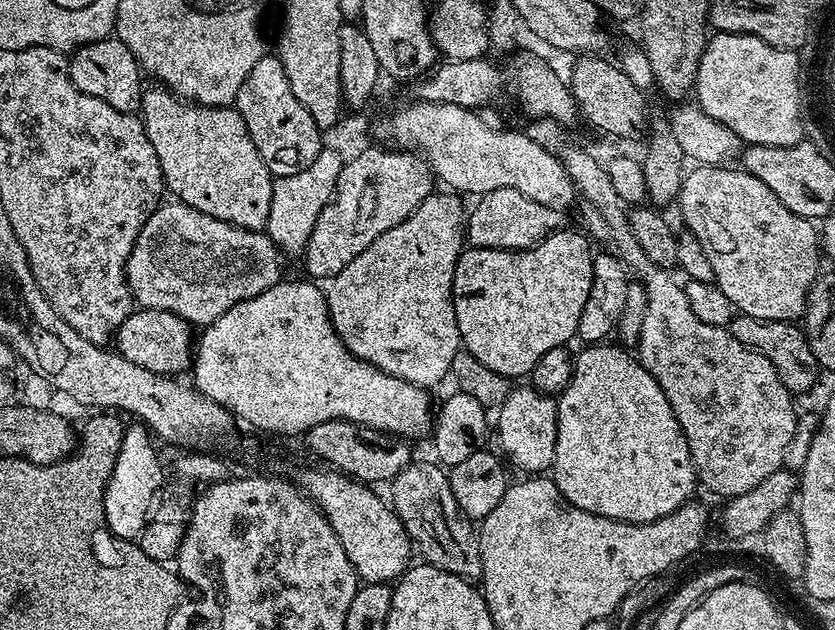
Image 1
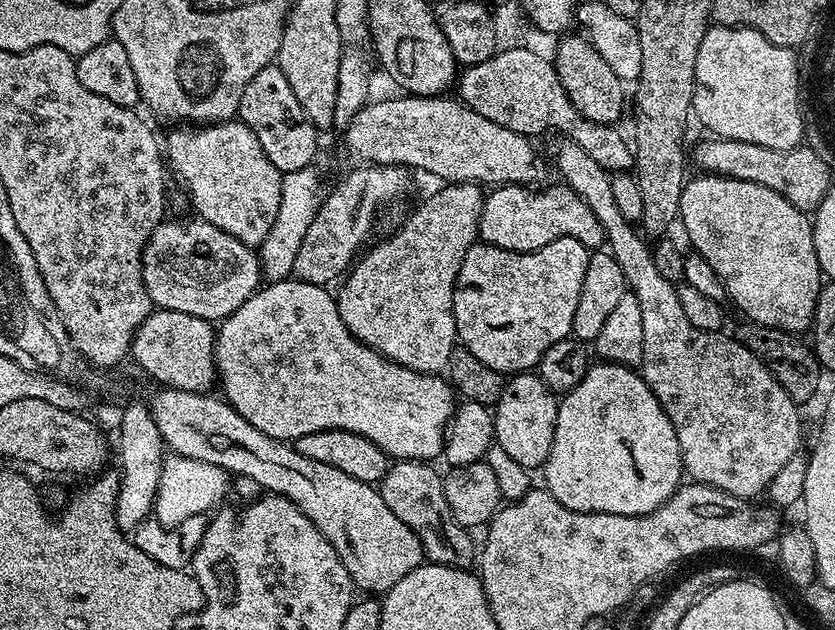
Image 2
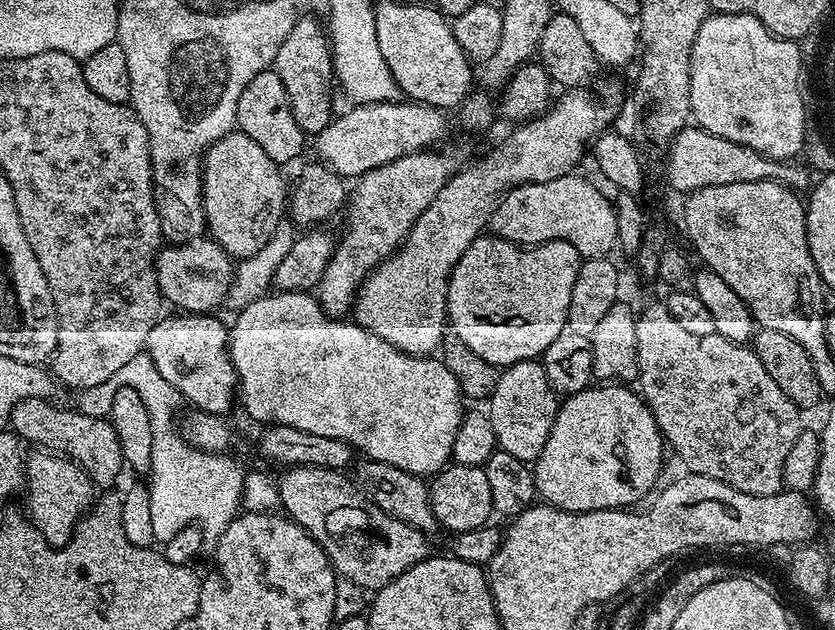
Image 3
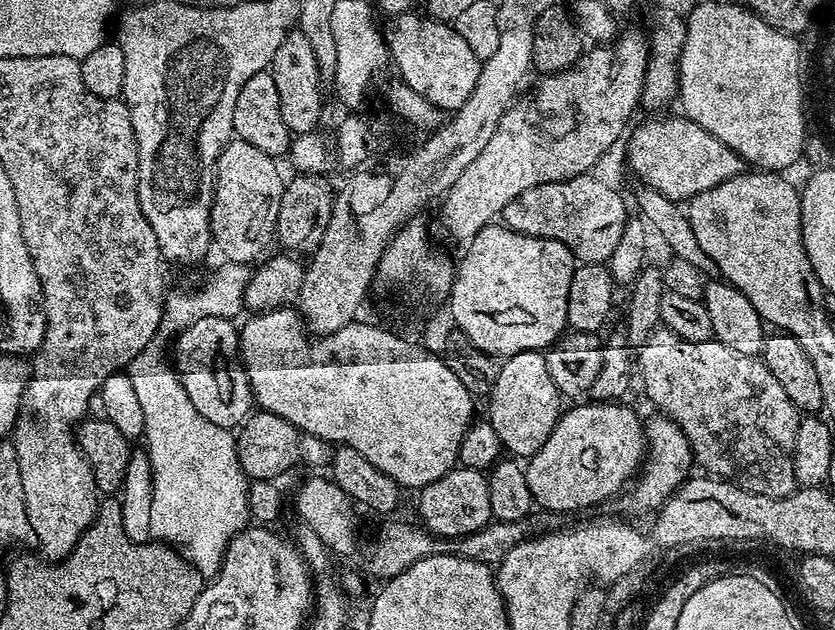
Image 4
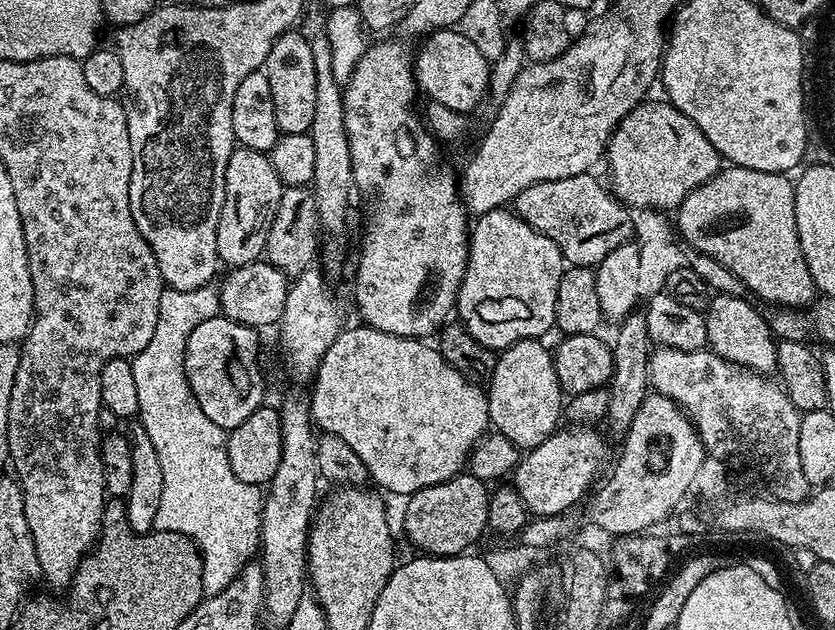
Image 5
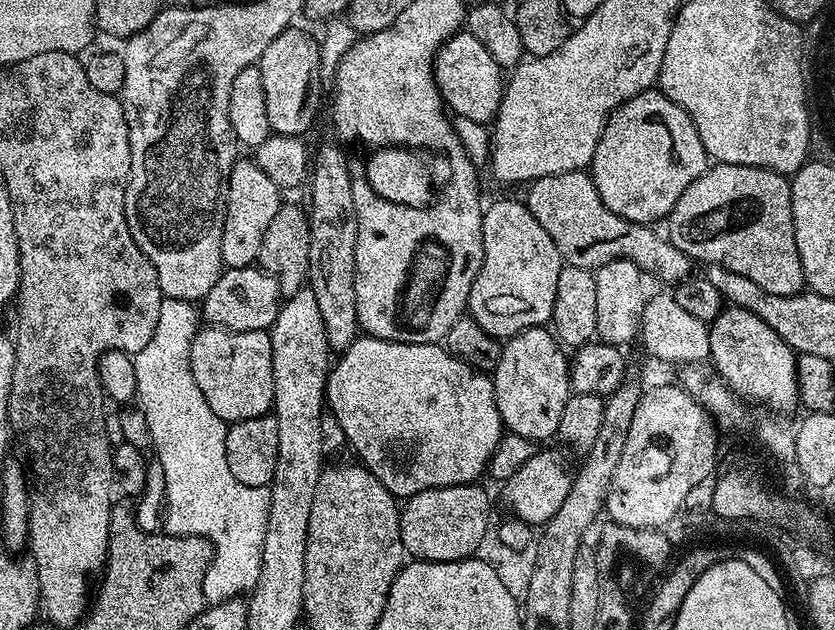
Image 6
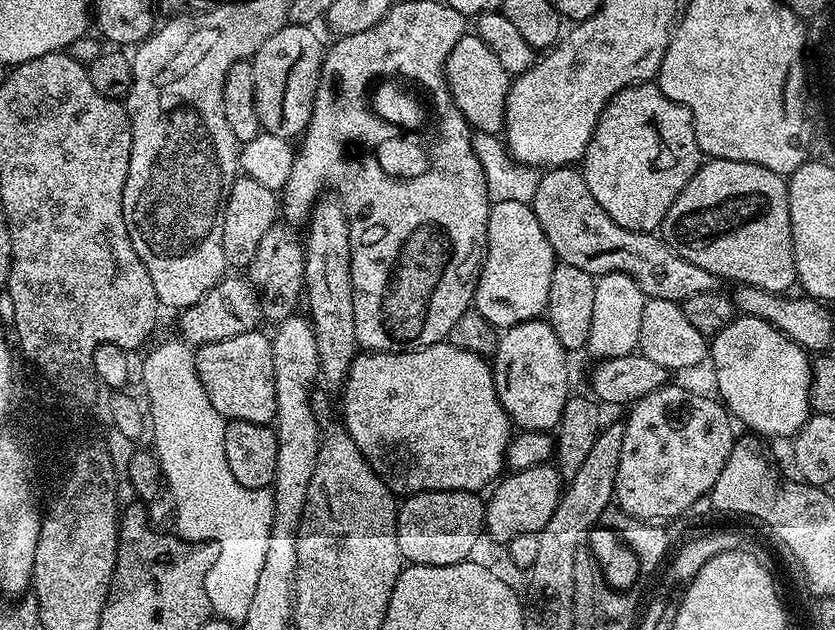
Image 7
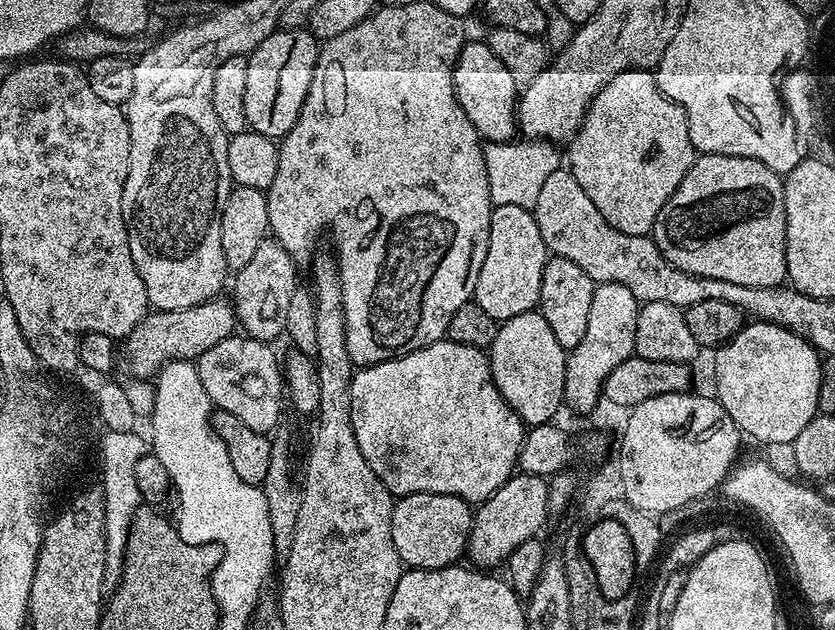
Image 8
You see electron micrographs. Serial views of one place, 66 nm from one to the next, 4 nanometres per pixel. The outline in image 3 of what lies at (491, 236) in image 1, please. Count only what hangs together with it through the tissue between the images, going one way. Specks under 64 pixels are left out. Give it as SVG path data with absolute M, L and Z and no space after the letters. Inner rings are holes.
M580 174L509 188L497 199L490 228L503 240L521 246L545 244L551 240L570 242L570 246L574 246L574 250L578 250L584 260L608 256L611 248L618 244L618 222L613 201L607 200L590 181L583 180Z

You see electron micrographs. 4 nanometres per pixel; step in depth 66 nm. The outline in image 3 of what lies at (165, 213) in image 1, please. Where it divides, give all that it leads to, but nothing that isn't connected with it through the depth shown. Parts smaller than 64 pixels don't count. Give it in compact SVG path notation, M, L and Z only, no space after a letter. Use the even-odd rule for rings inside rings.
M211 238L185 240L179 246L164 246L156 253L156 277L163 299L177 304L177 309L185 313L215 313L219 304L225 303L228 288L232 285L234 275L234 260L220 244Z

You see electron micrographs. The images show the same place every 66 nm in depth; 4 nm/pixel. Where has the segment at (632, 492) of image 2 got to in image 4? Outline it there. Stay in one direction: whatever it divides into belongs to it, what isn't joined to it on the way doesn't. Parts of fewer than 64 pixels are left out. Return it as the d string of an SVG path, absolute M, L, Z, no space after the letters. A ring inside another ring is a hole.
M624 402L585 403L569 412L561 411L559 422L546 438L546 446L527 457L526 486L530 486L533 501L543 511L569 514L610 499L624 483L629 483L643 459L642 416L640 420L639 414Z

